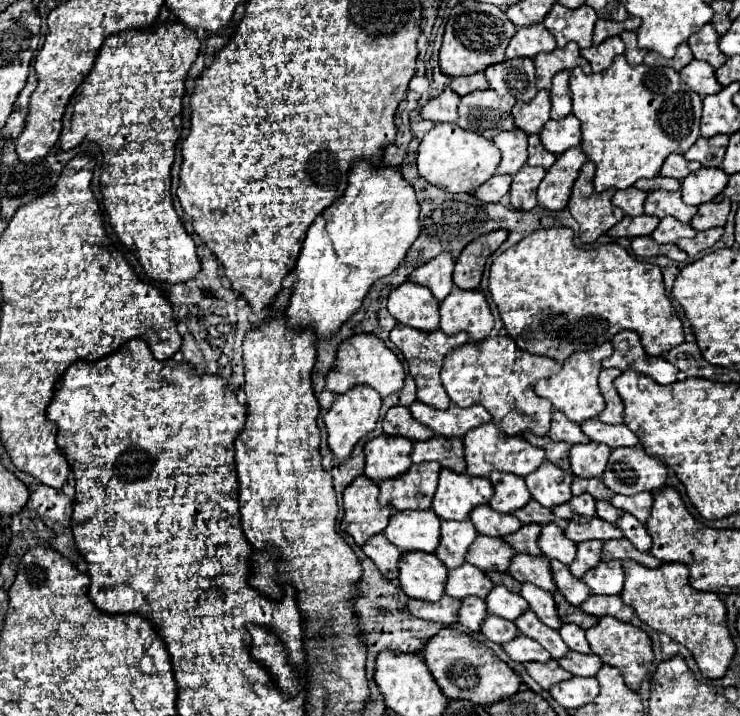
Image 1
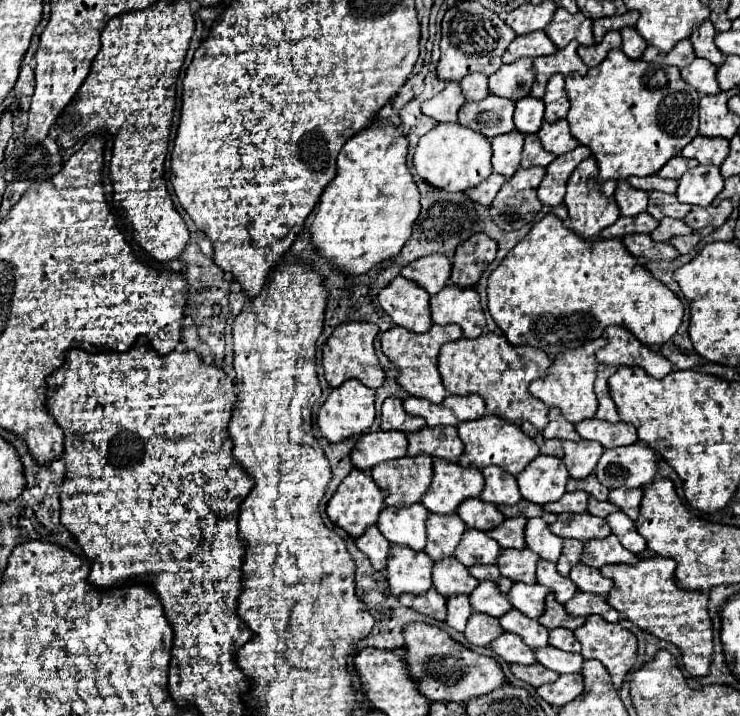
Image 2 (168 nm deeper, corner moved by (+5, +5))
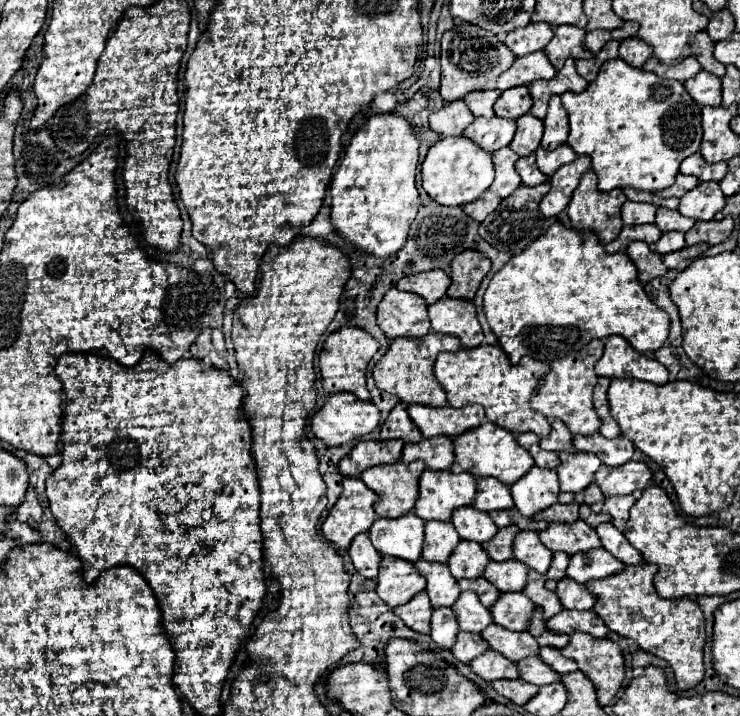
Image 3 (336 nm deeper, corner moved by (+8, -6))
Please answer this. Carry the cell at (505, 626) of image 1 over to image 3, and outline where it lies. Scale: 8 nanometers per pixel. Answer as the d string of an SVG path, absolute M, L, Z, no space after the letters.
M460 632L456 644L452 646L452 654L464 664L472 662L476 656L484 654L486 650L488 650L488 642L480 634L472 634L472 632Z

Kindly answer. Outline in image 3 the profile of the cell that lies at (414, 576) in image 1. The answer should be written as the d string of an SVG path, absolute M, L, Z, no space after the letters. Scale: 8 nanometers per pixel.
M384 556L380 562L378 572L378 596L390 606L396 608L400 604L406 604L412 596L426 590L426 580L418 572L418 568L408 562L394 556Z

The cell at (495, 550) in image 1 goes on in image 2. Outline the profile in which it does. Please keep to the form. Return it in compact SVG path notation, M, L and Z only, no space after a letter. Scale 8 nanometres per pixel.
M467 529L453 555L465 567L471 567L475 563L481 563L481 565L495 563L499 557L499 551L501 551L499 543L493 541L487 533L479 531L479 529Z

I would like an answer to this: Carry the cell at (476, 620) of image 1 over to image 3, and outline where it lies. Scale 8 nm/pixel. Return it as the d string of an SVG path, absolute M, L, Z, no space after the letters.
M436 608L434 614L432 614L432 640L440 646L440 648L452 648L454 646L454 640L460 632L460 624L456 620L456 614L452 608Z

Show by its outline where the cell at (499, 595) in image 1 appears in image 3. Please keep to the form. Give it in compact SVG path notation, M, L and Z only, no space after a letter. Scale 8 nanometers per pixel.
M462 592L454 604L454 612L458 616L460 630L466 632L482 632L488 624L492 624L492 614L482 606L476 592Z

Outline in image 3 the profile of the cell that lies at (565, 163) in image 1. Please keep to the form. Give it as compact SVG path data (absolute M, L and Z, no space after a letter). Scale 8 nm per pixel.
M576 156L576 160L572 164L564 164L562 168L558 168L552 178L550 178L550 192L542 198L540 202L540 212L550 218L560 214L568 202L570 196L574 192L574 188L578 186L580 176L590 168L590 158L588 156Z

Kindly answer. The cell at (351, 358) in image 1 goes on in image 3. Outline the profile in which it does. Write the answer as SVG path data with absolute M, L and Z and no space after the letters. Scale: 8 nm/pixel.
M344 326L336 332L332 332L324 346L322 352L318 356L318 366L320 366L320 374L322 374L322 386L328 394L336 394L336 392L352 392L356 394L360 400L370 400L370 392L366 388L366 366L370 362L370 358L376 354L376 350L380 348L378 340L372 338L368 332L364 332L362 328L356 326Z

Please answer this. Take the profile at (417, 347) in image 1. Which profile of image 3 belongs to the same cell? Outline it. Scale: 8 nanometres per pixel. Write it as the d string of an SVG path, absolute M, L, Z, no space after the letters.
M428 334L422 340L416 338L396 338L388 352L382 356L378 368L372 372L376 386L384 392L398 396L406 404L424 404L424 406L446 406L446 394L434 378L434 362L440 352L460 350L460 340L448 334Z

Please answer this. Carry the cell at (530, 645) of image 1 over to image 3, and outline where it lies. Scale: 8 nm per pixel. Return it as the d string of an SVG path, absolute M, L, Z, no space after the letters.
M486 650L484 654L480 654L478 658L474 658L470 662L470 666L478 676L482 676L488 682L494 682L500 678L514 680L520 676L516 664L512 660L508 660L506 656L502 656L500 652L494 652L494 650Z

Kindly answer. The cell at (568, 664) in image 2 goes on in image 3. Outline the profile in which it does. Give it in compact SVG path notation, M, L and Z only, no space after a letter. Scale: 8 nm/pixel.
M528 658L528 660L520 660L518 662L518 670L520 670L520 678L536 684L536 686L546 686L546 684L554 684L554 682L562 682L562 674L558 674L556 670L548 668L548 664L540 662L540 658Z

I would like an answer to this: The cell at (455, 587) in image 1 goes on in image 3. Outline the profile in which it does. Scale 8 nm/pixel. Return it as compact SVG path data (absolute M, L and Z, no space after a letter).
M418 560L416 568L426 578L426 594L430 596L434 608L456 604L460 596L460 586L446 564L428 564L426 560Z

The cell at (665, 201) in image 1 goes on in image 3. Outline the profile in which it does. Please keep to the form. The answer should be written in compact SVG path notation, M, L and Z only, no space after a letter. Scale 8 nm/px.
M658 208L656 212L656 222L654 222L662 232L668 230L680 230L680 232L688 232L694 226L692 218L684 218L680 216L678 210L670 210L670 208Z

